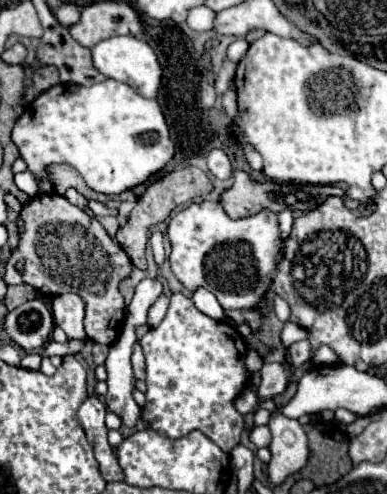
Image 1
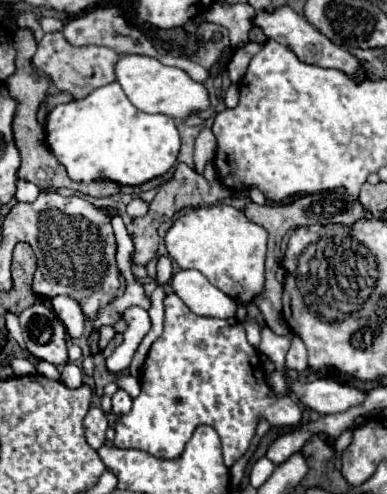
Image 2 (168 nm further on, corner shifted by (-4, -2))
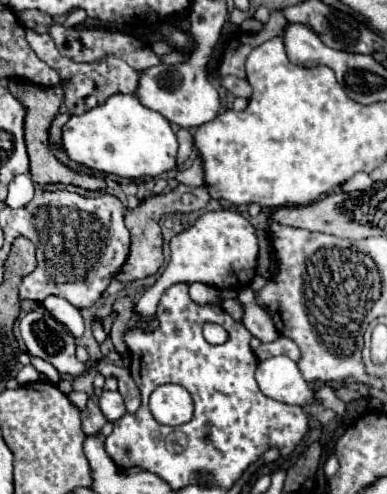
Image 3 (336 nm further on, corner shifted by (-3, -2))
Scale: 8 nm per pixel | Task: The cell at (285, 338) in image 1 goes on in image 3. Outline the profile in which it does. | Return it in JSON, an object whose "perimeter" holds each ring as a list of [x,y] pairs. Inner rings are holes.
{"perimeter":[[[244,287],[238,295],[238,301],[244,305],[244,327],[260,341],[274,341],[278,337],[278,331],[274,329],[270,315],[254,303],[254,291],[250,287]]]}

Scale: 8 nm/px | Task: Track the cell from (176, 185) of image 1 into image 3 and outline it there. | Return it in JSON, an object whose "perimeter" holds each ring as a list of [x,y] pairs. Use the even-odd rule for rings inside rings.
{"perimeter":[[[178,185],[176,189],[172,189],[170,193],[162,193],[162,195],[154,195],[150,199],[144,199],[136,209],[126,213],[126,227],[130,231],[132,237],[132,245],[128,251],[128,257],[124,261],[124,265],[120,267],[120,271],[114,275],[116,281],[120,283],[130,283],[136,279],[144,279],[148,275],[154,275],[162,263],[164,263],[164,255],[162,255],[162,233],[160,233],[160,217],[168,215],[172,211],[196,211],[202,209],[206,203],[210,201],[210,195],[206,191],[206,187],[188,187],[188,185]],[[184,195],[192,195],[190,203],[184,203]]]}

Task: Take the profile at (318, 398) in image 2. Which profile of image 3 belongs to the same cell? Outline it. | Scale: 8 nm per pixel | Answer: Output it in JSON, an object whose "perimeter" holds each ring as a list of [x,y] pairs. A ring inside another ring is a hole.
{"perimeter":[[[286,355],[260,361],[256,369],[256,383],[266,397],[282,403],[306,405],[314,401],[314,393],[302,379],[298,365]]]}

